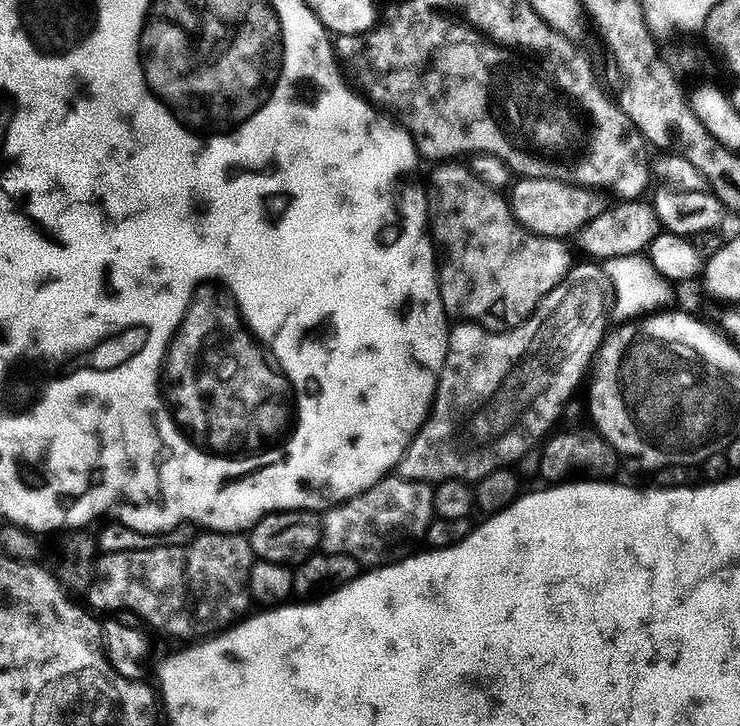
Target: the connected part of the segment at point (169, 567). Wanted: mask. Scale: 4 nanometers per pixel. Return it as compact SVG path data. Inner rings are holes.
M204 530L183 544L160 543L153 548L135 548L129 552L104 552L96 561L96 576L88 588L86 599L97 613L120 614L125 608L172 636L204 638L237 623L253 607L250 584L253 563L247 535Z

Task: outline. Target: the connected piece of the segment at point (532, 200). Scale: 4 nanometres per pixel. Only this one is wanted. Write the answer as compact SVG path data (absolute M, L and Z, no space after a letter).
M520 178L515 182L512 200L510 196L510 211L521 227L538 236L571 237L602 211L602 203L595 191L578 188L574 184L563 184L560 180Z

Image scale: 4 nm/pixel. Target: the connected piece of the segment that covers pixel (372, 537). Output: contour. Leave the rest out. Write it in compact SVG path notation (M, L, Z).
M389 474L370 490L358 494L323 513L324 533L320 539L323 551L346 554L361 566L372 566L376 560L376 536L380 540L404 540L407 536L423 537L434 518L433 485L423 480L404 480Z

